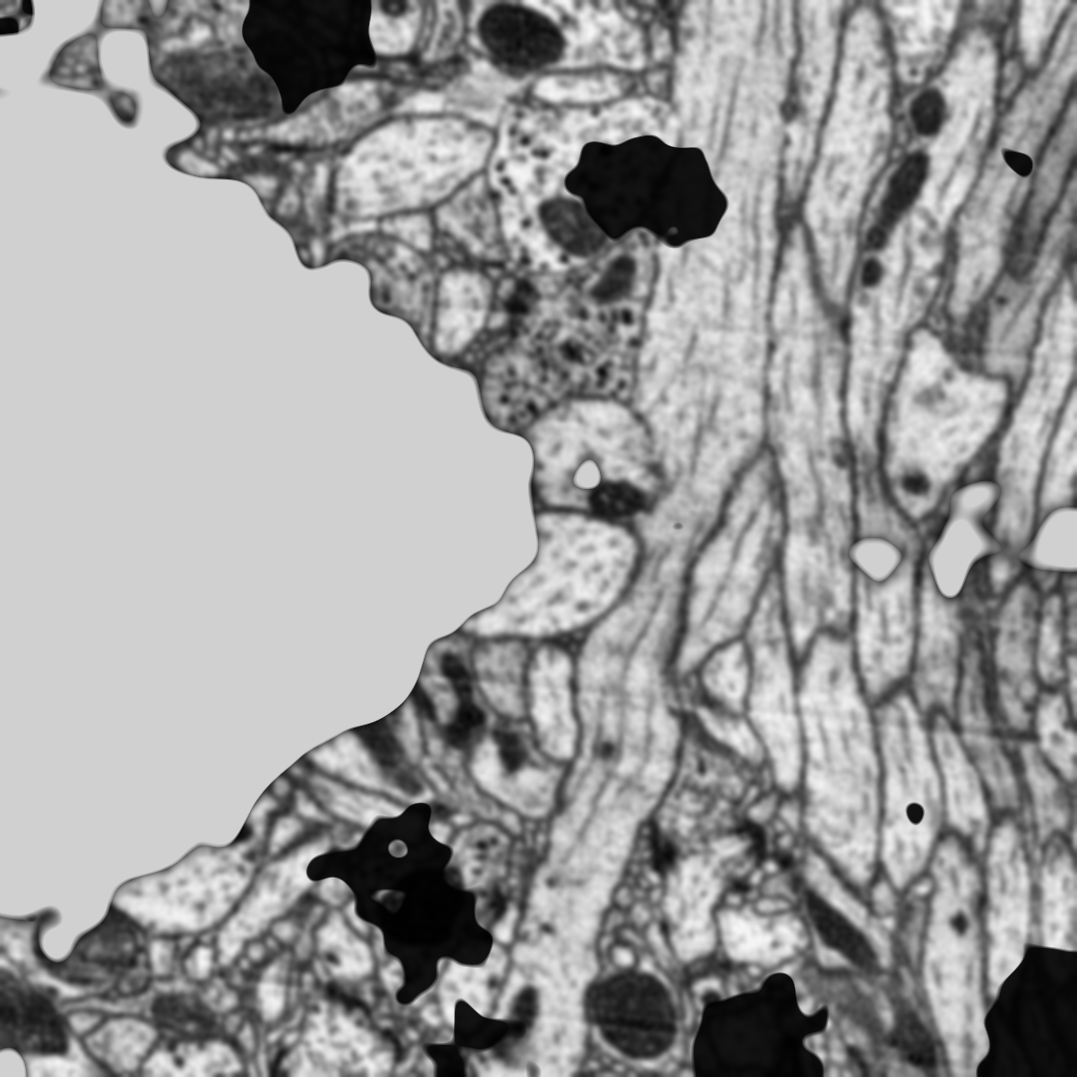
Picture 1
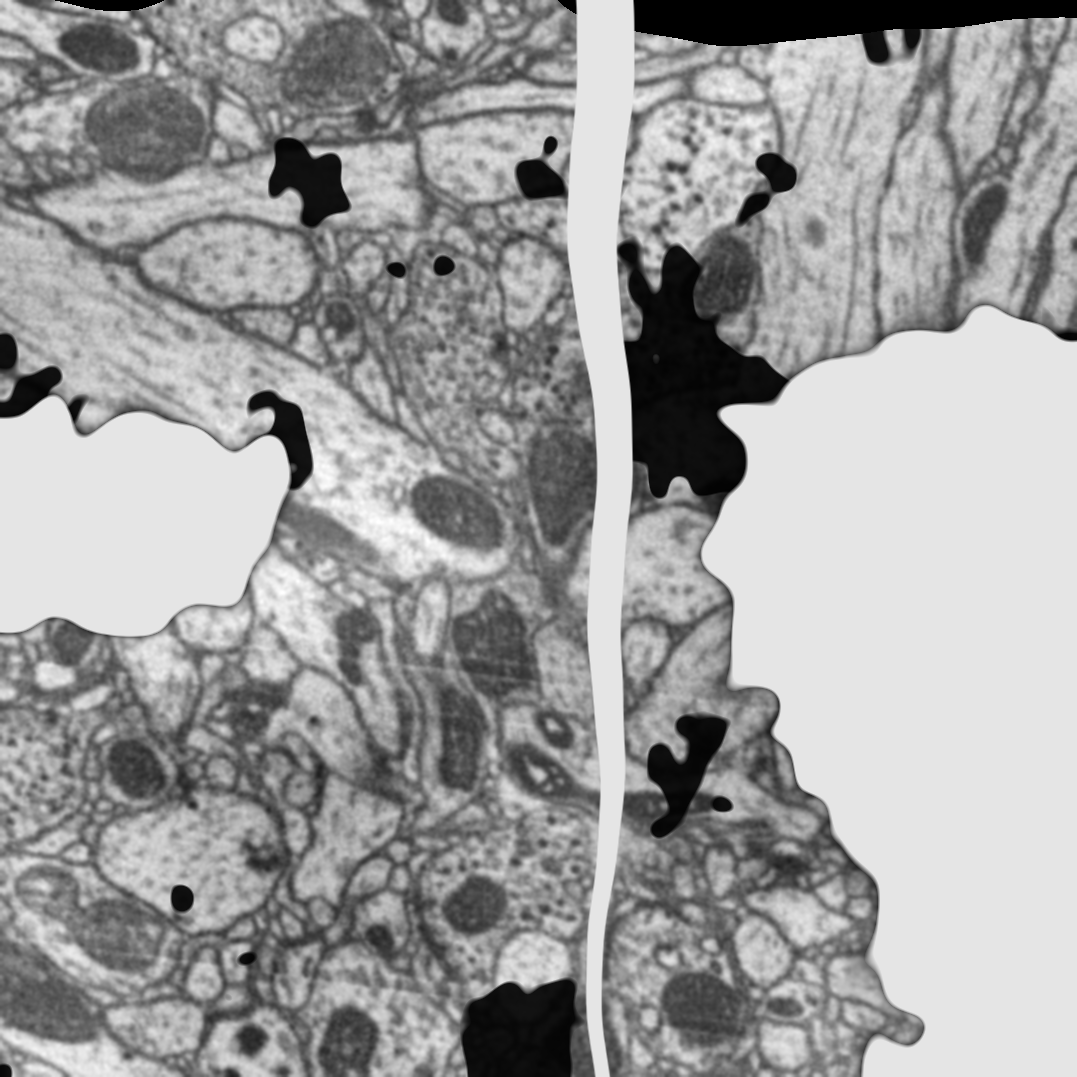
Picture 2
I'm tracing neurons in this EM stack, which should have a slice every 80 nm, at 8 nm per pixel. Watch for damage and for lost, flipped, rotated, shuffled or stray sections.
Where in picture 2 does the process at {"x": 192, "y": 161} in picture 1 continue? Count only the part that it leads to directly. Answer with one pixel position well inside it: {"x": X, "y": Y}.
{"x": 233, "y": 124}

